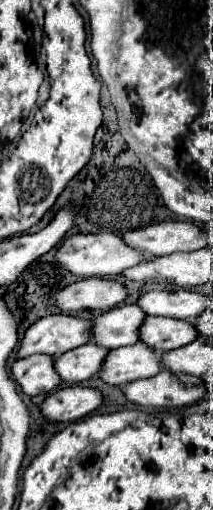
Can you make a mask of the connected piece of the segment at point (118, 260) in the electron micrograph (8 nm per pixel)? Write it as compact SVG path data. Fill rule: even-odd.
M97 233L97 235L71 235L57 249L57 263L81 277L119 277L121 271L135 267L137 263L147 263L151 255L141 251L133 251L133 247L125 245L123 239L115 233Z

